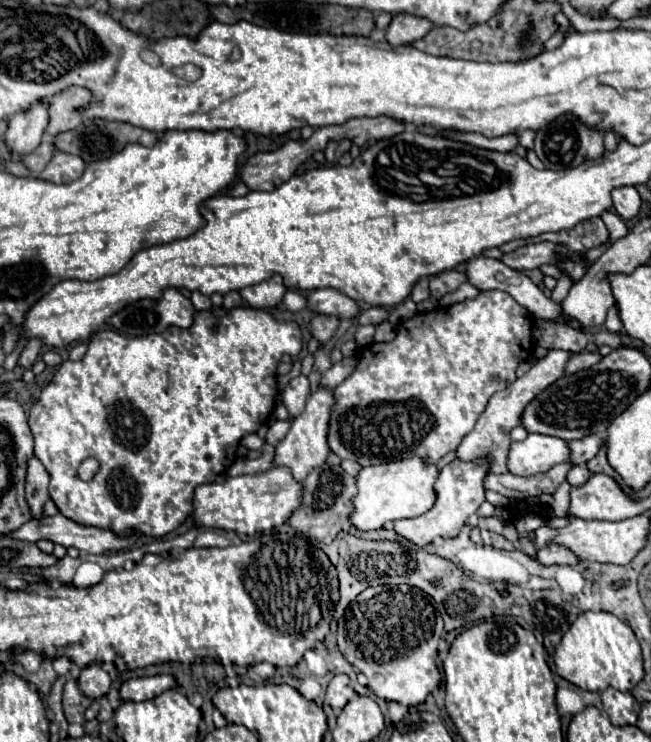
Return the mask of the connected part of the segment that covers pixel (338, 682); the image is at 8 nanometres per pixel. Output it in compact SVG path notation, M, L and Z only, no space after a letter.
M336 675L326 689L326 703L334 709L334 713L340 713L342 707L356 697L356 691L352 689L352 681L348 675Z

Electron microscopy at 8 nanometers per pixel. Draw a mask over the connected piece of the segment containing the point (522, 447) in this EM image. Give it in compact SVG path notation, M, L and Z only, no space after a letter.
M532 433L524 441L512 443L508 455L508 469L514 475L530 477L536 473L544 473L568 459L570 447L564 439Z

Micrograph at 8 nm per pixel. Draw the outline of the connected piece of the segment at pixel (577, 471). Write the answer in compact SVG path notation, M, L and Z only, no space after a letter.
M576 465L570 473L568 473L568 483L572 485L572 487L580 487L580 485L584 485L588 479L590 479L590 471L588 471L588 467L586 465Z

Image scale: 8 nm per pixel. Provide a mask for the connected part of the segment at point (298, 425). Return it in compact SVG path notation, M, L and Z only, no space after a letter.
M320 387L318 391L314 391L308 397L308 403L306 403L304 413L300 413L292 421L292 427L290 427L288 435L284 437L284 441L280 441L280 445L276 445L274 465L286 465L286 467L290 467L292 475L296 477L296 481L304 481L306 475L312 469L324 465L326 463L326 457L330 453L330 447L328 447L328 423L330 423L332 409L334 409L332 389Z

